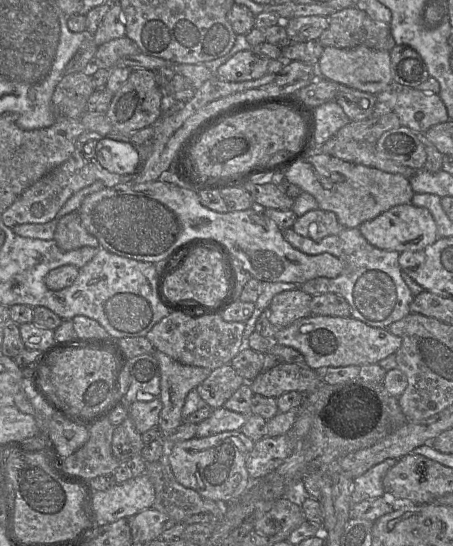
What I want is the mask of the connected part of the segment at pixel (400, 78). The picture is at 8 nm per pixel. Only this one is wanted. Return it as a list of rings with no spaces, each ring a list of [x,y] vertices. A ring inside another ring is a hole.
[[[396,44],[389,53],[393,86],[416,89],[430,77],[423,59],[410,46]]]

